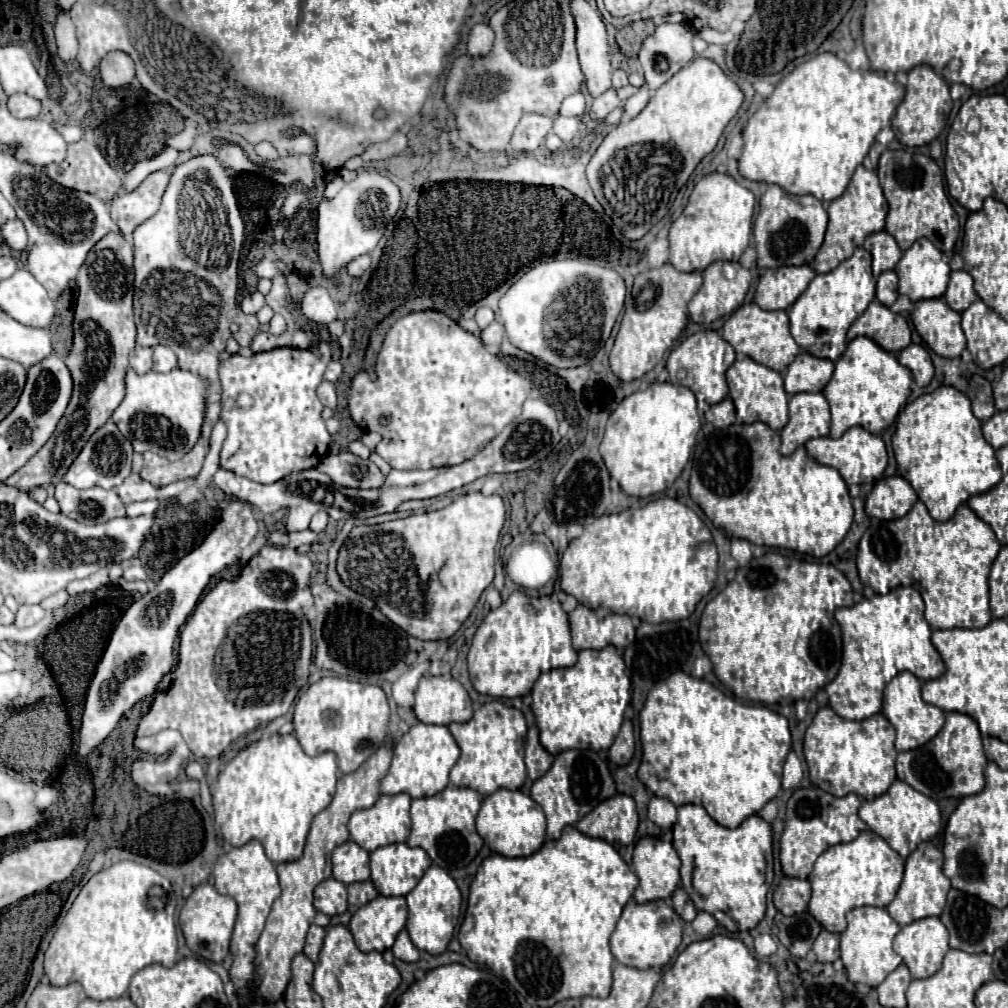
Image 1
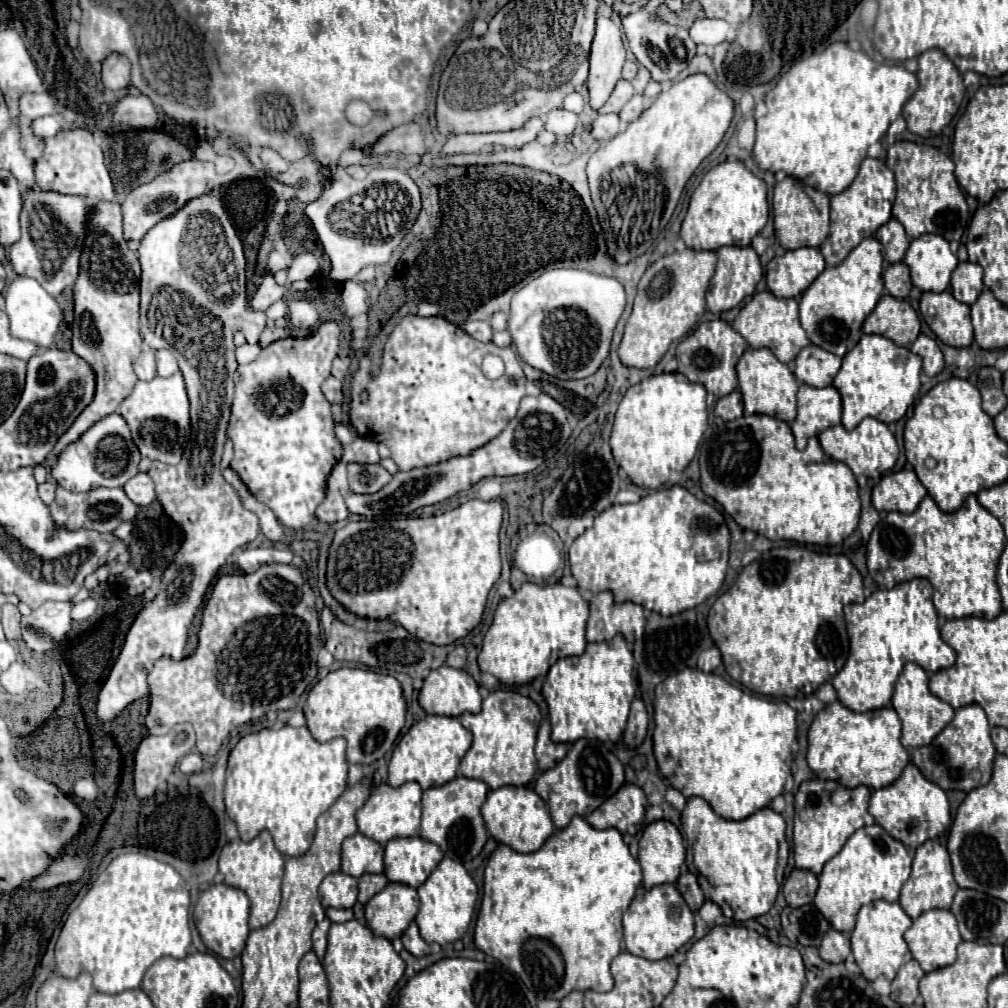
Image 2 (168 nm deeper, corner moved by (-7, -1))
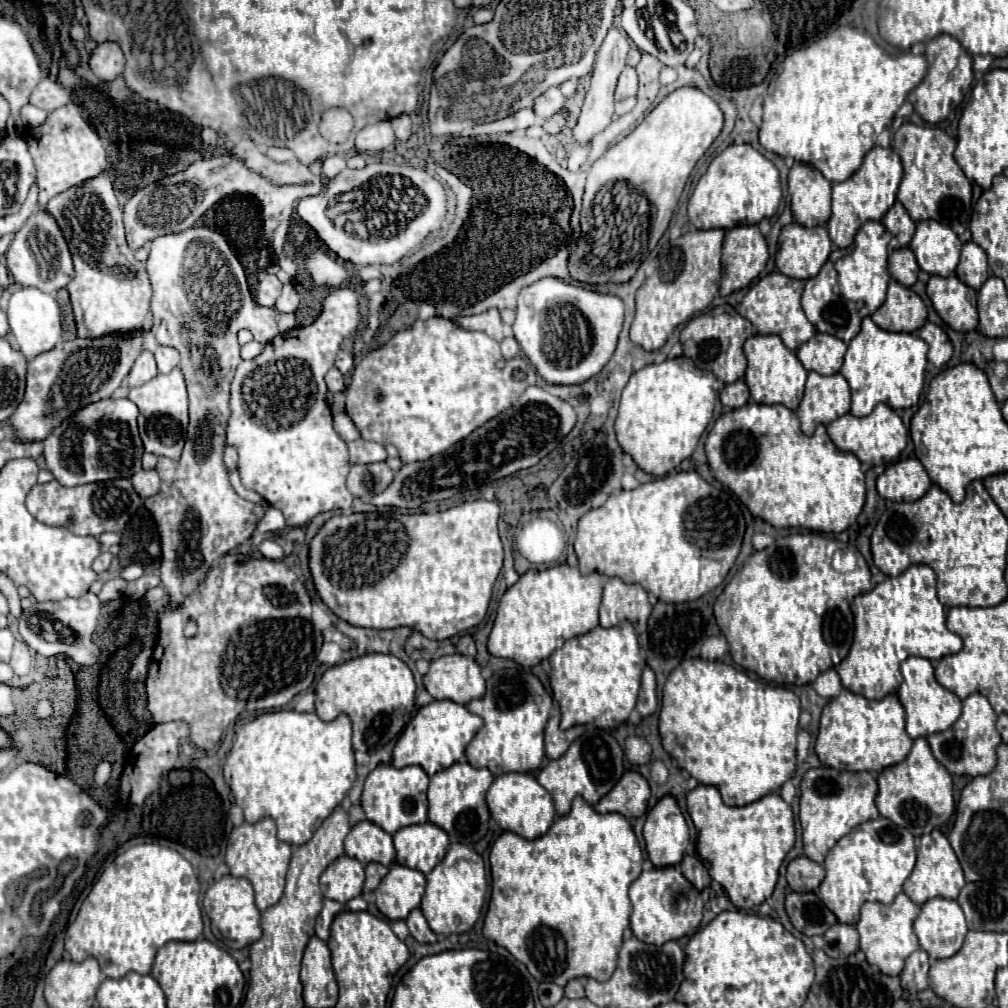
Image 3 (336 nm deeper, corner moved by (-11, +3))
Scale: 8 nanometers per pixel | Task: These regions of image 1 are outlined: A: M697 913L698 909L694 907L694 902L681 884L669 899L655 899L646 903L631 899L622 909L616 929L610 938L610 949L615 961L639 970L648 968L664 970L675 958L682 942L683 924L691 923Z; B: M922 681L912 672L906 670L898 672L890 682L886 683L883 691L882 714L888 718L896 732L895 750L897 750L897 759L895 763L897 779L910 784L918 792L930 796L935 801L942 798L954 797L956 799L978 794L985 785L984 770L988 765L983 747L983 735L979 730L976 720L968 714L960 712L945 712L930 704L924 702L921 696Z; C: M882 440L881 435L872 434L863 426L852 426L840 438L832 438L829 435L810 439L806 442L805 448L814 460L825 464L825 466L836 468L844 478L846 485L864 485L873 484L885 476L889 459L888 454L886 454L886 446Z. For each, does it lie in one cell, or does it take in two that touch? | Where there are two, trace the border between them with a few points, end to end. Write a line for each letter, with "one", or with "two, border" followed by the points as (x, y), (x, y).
A: two, border (669, 899), (670, 905), (685, 921)
B: two, border (945, 713), (943, 726), (928, 741), (914, 749), (902, 750), (897, 753)
C: one

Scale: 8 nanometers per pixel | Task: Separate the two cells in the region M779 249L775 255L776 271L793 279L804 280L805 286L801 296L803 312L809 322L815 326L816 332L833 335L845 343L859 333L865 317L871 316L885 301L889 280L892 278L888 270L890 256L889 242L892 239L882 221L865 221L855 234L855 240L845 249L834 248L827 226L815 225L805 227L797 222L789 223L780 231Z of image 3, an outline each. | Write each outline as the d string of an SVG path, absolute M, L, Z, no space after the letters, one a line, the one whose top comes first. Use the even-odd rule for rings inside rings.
M865 221L849 247L834 248L819 273L804 280L802 309L816 332L833 335L849 344L859 333L863 319L879 309L885 301L892 278L888 270L891 239L882 221Z
M797 222L789 223L780 231L779 249L775 255L776 271L793 279L806 280L815 277L834 251L827 226L805 227Z

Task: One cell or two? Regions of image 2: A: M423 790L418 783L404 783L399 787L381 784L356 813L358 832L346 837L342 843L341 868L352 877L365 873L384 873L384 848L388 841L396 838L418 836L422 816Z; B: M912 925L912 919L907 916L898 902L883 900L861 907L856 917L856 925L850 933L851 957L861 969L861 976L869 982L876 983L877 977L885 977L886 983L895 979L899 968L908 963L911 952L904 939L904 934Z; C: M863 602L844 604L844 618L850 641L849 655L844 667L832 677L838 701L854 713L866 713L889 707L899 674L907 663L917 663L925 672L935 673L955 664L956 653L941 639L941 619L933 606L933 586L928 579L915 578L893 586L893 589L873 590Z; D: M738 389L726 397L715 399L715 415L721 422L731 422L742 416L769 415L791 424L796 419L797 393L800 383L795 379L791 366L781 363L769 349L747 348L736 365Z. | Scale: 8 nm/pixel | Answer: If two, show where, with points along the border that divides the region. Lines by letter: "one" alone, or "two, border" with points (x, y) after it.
A: two, border (358, 832), (373, 838), (383, 848)
B: one
C: one
D: two, border (738, 389), (742, 402), (744, 415)

